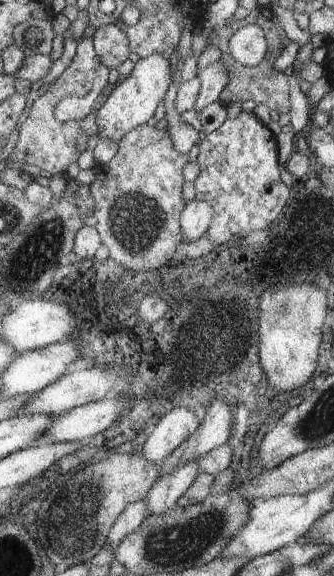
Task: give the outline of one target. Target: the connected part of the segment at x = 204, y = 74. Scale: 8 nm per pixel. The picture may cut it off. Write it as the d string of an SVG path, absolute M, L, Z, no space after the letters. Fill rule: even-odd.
M215 61L205 67L199 67L196 74L200 78L200 93L193 109L200 113L200 110L220 98L228 83L228 70L223 61Z

